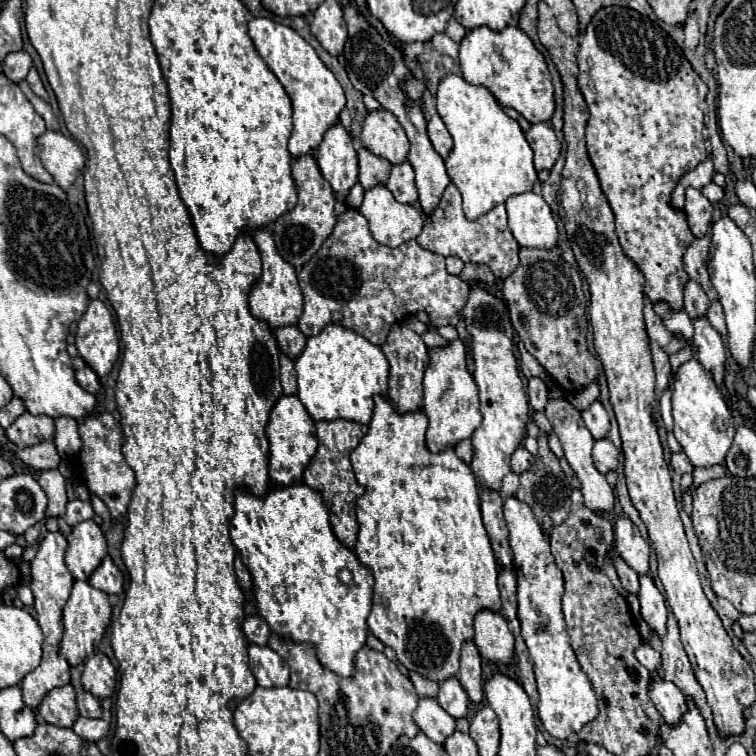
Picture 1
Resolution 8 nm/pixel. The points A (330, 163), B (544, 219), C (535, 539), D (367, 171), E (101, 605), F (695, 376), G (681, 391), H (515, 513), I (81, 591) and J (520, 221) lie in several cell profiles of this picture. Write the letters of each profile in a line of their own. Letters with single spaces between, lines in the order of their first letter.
A
B J
C H
D
E I
F G

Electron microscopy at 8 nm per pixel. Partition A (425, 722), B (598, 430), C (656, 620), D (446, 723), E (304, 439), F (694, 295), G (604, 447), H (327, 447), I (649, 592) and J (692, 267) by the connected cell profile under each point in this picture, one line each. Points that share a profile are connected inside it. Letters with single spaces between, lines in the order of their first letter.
A D
B
C I
E
F
G
H
J

